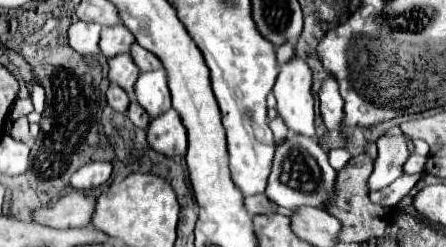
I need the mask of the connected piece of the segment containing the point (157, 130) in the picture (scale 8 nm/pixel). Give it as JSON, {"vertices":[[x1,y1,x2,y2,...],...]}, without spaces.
{"vertices":[[173,109,149,123,147,143,161,155,183,157,187,151,187,133]]}

